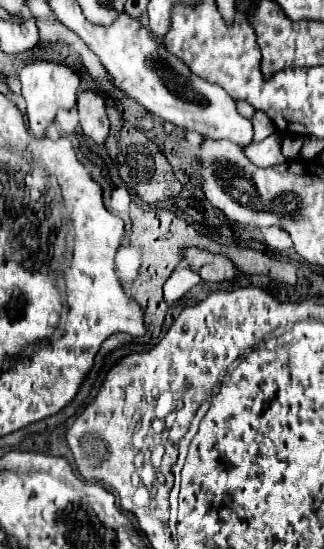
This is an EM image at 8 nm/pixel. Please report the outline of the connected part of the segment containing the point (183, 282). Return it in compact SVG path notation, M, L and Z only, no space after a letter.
M178 266L178 268L170 274L170 278L166 280L166 284L164 284L164 300L166 300L168 304L174 304L174 302L180 300L190 288L194 288L198 282L200 282L200 276L198 276L194 270L190 270L188 266Z

